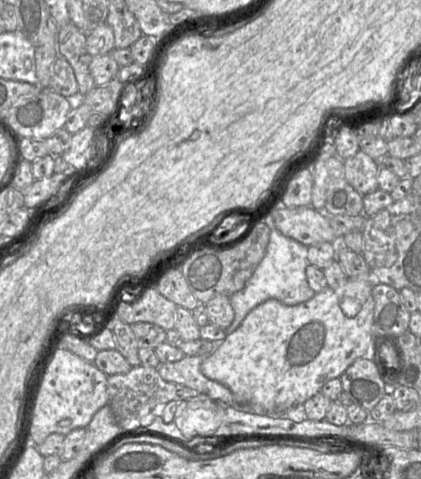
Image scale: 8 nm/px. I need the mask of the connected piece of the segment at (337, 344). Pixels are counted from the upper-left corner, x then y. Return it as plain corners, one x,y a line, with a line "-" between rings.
358,276
347,278
344,284
337,288
326,287
323,291
316,293
308,301
288,306
276,299
268,299
253,308
241,322
240,326
231,334
226,335
222,343
202,362
201,372
208,379
226,386
233,394
237,407
255,414
283,413
290,408
301,408
304,402
321,391
325,383
340,378
343,372
358,358
366,357
369,348
374,341
373,320
374,320
374,299
372,296
373,283
370,276

